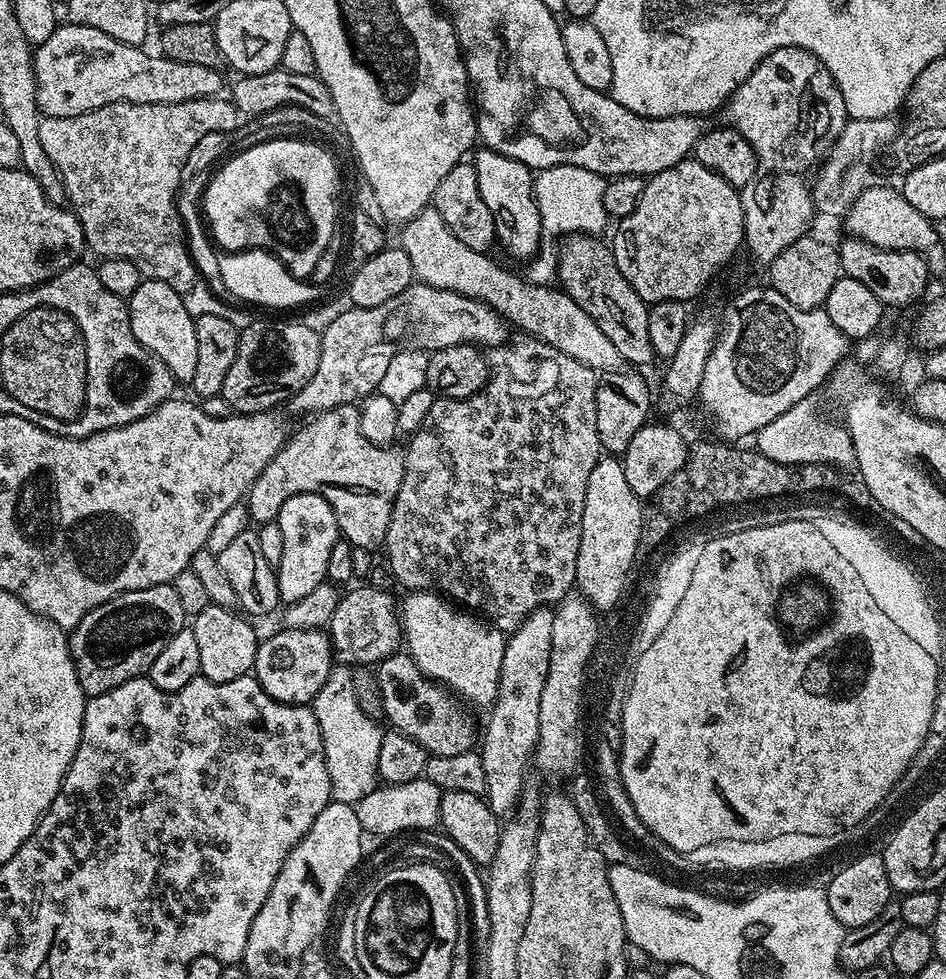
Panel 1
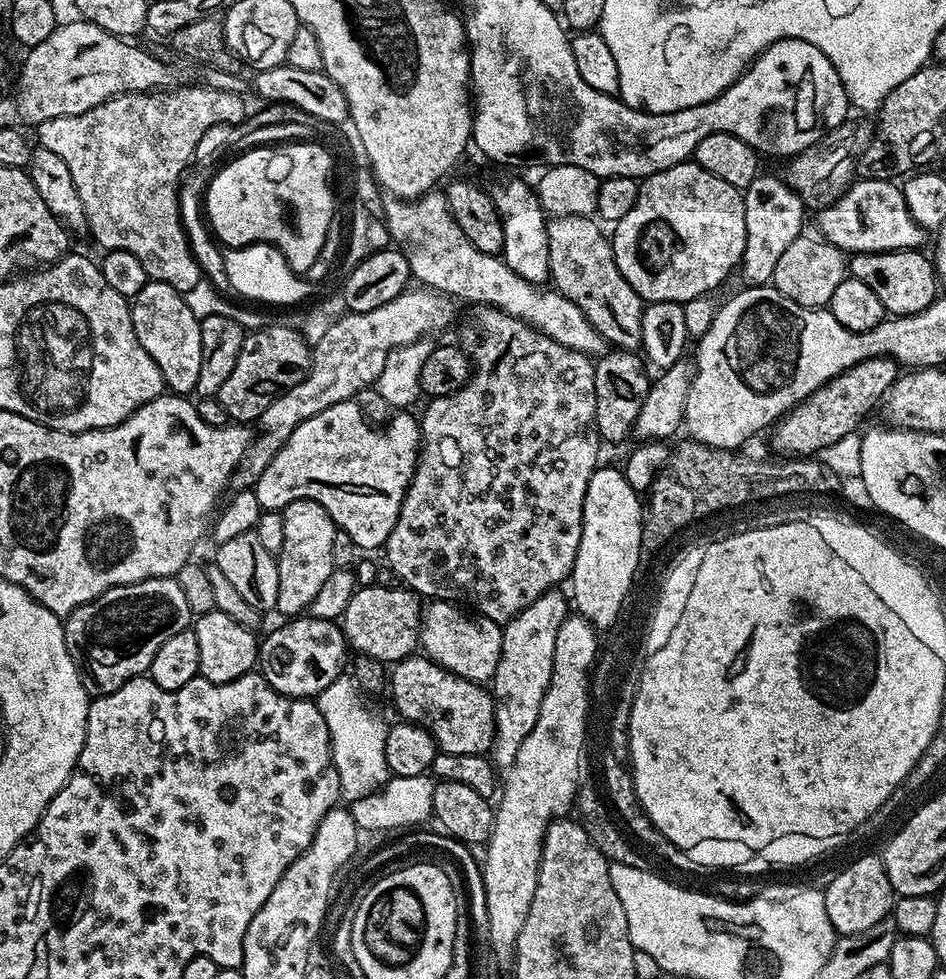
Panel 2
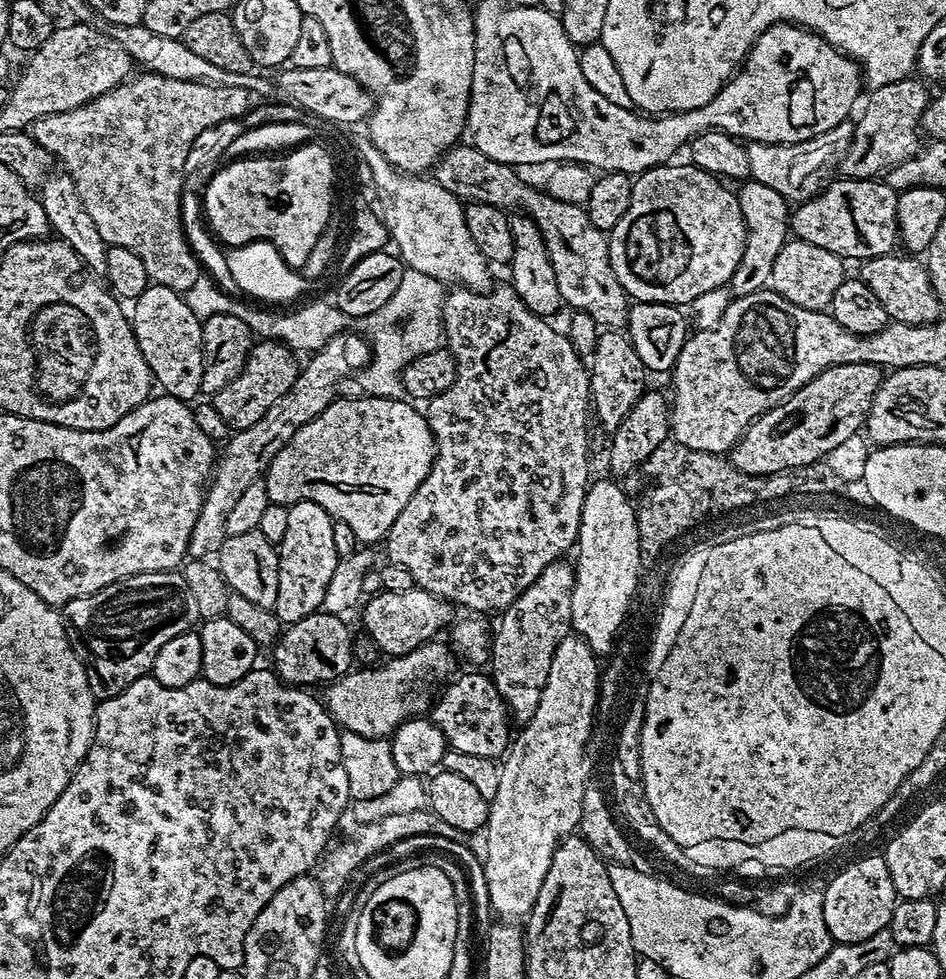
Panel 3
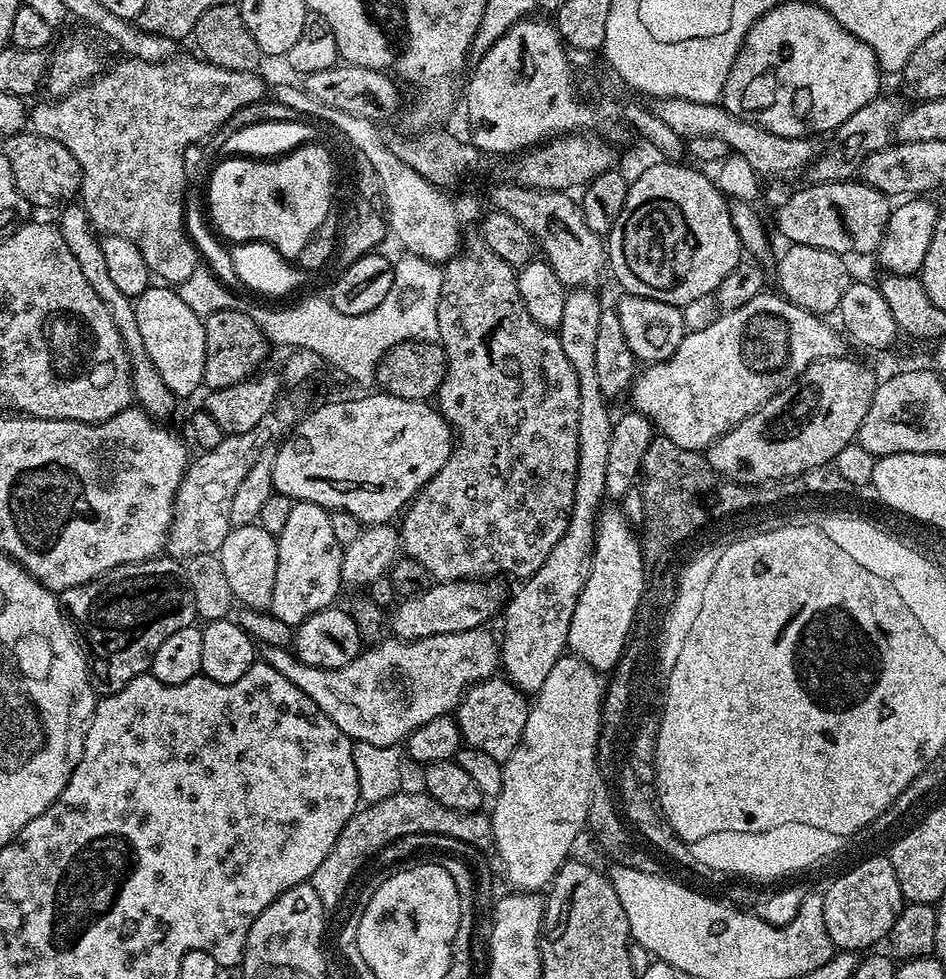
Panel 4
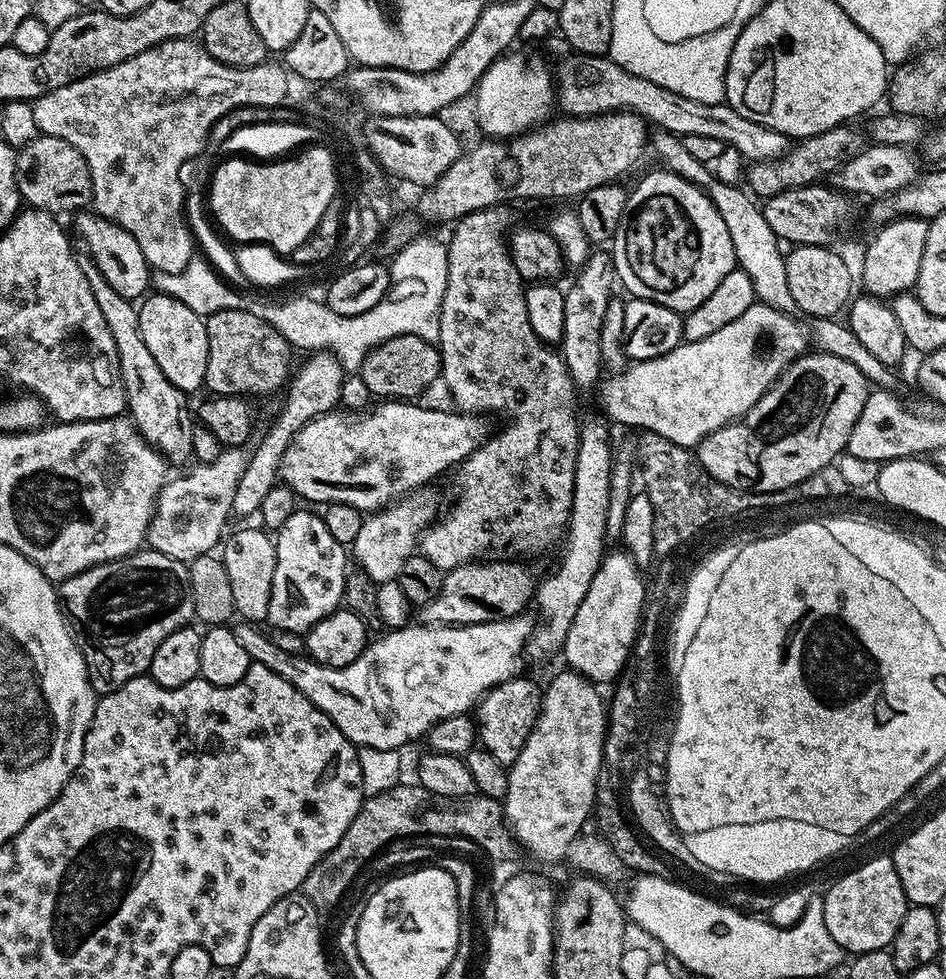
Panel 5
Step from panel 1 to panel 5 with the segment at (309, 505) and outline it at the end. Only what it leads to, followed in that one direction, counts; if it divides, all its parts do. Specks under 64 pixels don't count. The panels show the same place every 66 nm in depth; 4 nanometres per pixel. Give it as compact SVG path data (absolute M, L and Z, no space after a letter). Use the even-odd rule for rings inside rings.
M297 510L286 518L286 522L275 533L276 557L278 566L274 570L274 586L270 590L270 610L267 623L273 629L282 632L307 633L319 620L326 618L331 612L341 607L344 599L344 579L350 568L350 560L346 555L345 545L339 544L330 530L326 530L323 515Z

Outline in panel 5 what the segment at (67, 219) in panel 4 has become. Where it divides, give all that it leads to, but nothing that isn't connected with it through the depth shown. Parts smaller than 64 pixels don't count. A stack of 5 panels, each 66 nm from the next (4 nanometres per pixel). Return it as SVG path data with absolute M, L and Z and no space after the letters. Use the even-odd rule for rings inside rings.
M83 250L76 252L76 261L82 274L90 282L94 290L94 298L98 302L98 310L102 310L102 318L106 318L106 326L110 326L110 335L114 337L114 346L118 350L118 366L124 383L124 403L127 415L132 424L142 434L146 443L151 444L169 465L189 463L192 460L190 434L194 427L194 416L188 413L189 397L174 382L162 374L158 362L154 362L154 354L146 347L140 329L140 309L133 301L122 298L106 278L102 278L102 270Z

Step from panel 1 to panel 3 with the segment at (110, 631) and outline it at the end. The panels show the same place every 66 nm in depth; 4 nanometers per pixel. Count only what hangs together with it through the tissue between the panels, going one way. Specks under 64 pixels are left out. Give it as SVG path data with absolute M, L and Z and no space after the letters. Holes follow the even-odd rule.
M173 570L134 574L89 596L74 598L62 605L62 619L64 629L68 631L68 640L72 643L72 649L84 664L92 695L96 697L97 701L102 701L126 690L126 686L130 686L130 682L149 675L158 650L162 650L162 646L166 646L166 642L170 642L170 638L175 638L176 635L183 632L193 631L198 617L194 598L186 586L183 571Z

